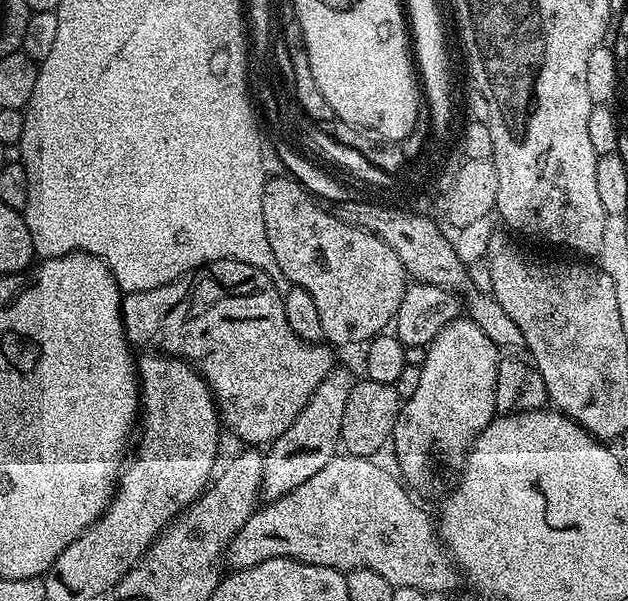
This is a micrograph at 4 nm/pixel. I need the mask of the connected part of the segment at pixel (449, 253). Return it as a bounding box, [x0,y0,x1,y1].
[331,198,524,349]

